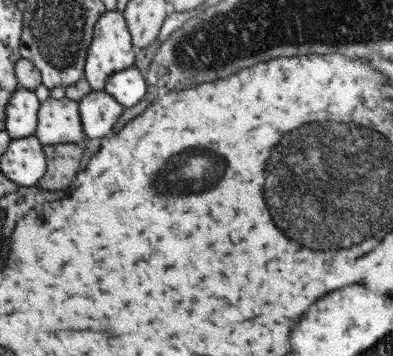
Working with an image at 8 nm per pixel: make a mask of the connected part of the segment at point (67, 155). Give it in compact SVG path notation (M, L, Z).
M83 144L43 145L42 148L46 155L47 168L38 185L49 191L68 188L80 172Z

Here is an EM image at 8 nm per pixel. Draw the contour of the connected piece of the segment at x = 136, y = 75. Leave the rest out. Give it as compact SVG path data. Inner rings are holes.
M132 66L120 72L114 72L104 86L104 90L124 108L130 108L146 97L146 85L146 80L140 69Z

